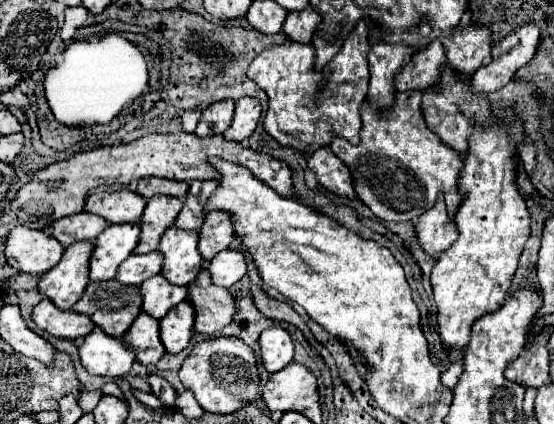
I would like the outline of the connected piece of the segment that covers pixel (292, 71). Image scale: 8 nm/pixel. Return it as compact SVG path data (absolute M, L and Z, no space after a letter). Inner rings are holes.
M363 18L345 38L341 54L321 70L315 70L313 44L297 44L287 40L277 46L267 46L253 58L247 70L247 76L269 96L269 108L263 120L265 132L269 132L279 144L297 148L301 152L329 146L333 136L343 136L351 144L357 144L361 130L359 106L369 88L369 48L369 26ZM325 78L327 84L321 86L321 80Z

